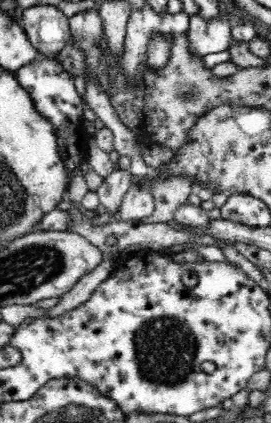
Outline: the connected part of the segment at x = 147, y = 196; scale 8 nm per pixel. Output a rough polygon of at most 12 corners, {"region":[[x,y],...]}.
{"region":[[135,183],[123,197],[119,220],[141,222],[154,212],[153,193]]}

